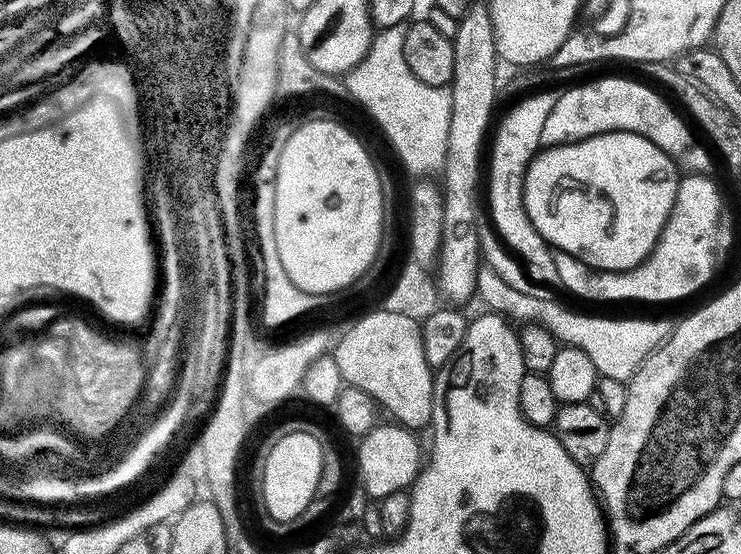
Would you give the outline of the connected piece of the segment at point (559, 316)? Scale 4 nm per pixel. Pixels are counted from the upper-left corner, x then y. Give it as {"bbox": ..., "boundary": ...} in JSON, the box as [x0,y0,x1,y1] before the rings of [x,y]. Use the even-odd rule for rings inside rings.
{"bbox":[475,267,670,382],"boundary":[[[481,267],[477,274],[477,286],[475,295],[478,300],[485,304],[487,311],[492,314],[499,314],[509,321],[517,322],[521,325],[543,324],[544,327],[551,330],[557,341],[573,348],[580,348],[594,362],[597,373],[606,378],[614,378],[627,382],[631,380],[632,375],[640,369],[643,360],[648,359],[650,353],[655,352],[665,340],[668,339],[670,324],[664,320],[611,320],[608,316],[587,316],[584,312],[571,312],[568,308],[563,308],[556,298],[542,301],[541,298],[534,298],[530,294],[522,294],[514,290],[514,286],[506,286],[502,278],[493,272],[491,268]]]}

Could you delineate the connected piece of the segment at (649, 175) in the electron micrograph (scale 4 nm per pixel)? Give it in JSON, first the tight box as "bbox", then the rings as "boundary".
{"bbox":[524,132,682,271],"boundary":[[[603,132],[597,136],[588,136],[584,140],[574,141],[570,144],[554,145],[545,147],[532,157],[530,166],[524,175],[524,205],[526,214],[530,214],[530,222],[534,222],[534,230],[542,234],[544,241],[557,252],[565,252],[574,258],[578,258],[584,264],[598,271],[629,271],[637,267],[654,250],[663,228],[667,224],[668,216],[672,214],[676,205],[676,196],[682,185],[682,172],[675,160],[662,151],[654,142],[640,136],[637,132]]]}

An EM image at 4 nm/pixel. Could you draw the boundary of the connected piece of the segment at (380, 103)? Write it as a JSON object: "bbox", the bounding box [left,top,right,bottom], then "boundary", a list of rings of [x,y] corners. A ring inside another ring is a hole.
{"bbox":[344,24,452,176],"boundary":[[[399,24],[375,33],[371,50],[364,56],[362,63],[349,71],[344,78],[344,88],[378,122],[405,168],[414,176],[432,176],[447,162],[449,132],[451,130],[452,91],[448,88],[427,86],[414,77],[414,72],[405,58],[406,27]]]}

